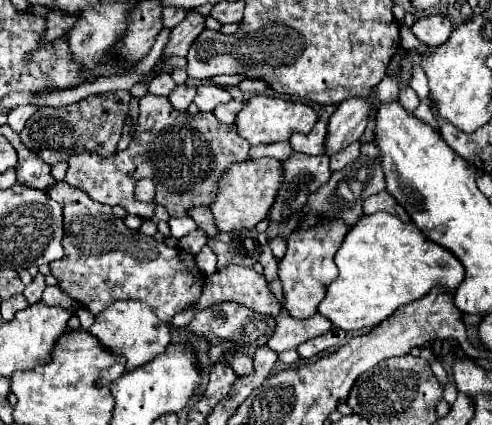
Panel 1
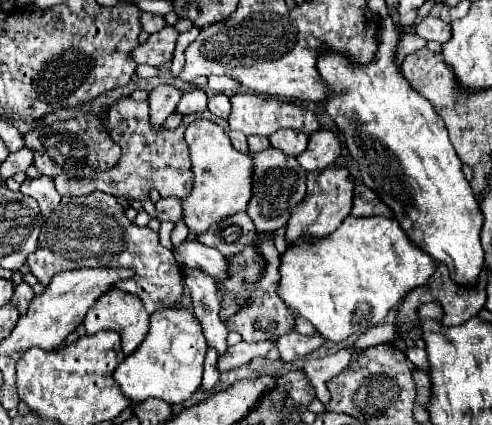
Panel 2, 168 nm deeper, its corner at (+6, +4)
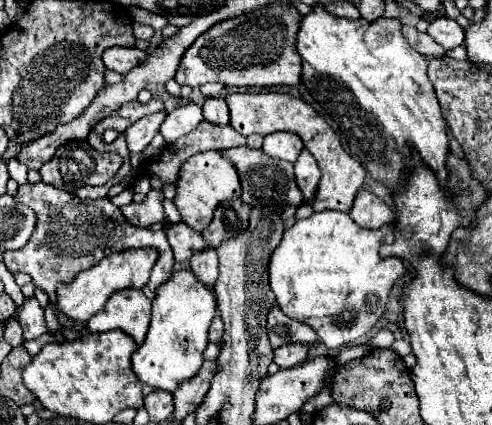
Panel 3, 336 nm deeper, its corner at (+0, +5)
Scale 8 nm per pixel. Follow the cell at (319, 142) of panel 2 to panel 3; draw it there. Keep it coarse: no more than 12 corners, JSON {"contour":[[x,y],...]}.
{"contour":[[304,149],[294,163],[296,181],[310,203],[320,181],[316,159]]}

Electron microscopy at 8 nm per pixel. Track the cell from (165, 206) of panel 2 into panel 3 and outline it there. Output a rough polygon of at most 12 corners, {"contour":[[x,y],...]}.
{"contour":[[150,191],[142,203],[122,207],[138,227],[164,223],[164,193]]}

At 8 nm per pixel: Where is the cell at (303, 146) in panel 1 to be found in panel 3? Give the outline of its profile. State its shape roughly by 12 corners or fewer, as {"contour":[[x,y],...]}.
{"contour":[[278,131],[264,137],[270,157],[294,163],[304,143],[296,133]]}

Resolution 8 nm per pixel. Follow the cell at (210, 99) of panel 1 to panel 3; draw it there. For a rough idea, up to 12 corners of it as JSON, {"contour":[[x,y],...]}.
{"contour":[[188,101],[160,127],[166,145],[196,129],[202,107]]}

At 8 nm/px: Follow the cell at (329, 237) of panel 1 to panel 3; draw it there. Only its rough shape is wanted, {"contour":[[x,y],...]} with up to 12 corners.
{"contour":[[236,91],[230,125],[244,137],[300,135],[316,157],[314,211],[348,213],[364,167],[332,127],[288,93]]}

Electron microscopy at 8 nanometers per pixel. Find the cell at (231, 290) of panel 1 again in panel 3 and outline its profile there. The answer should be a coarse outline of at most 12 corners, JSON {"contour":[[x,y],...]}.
{"contour":[[166,223],[174,259],[190,261],[192,253],[208,247],[184,223]]}

